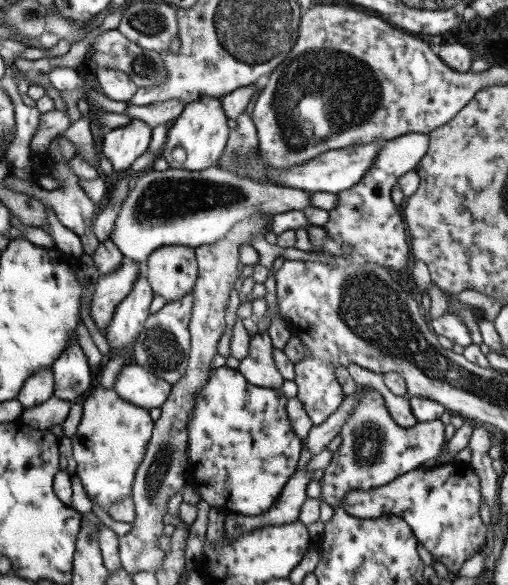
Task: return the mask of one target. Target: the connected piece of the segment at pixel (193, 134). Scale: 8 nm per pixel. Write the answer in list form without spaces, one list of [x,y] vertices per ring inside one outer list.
[[[202,96],[193,102],[185,103],[177,119],[171,122],[163,143],[162,158],[168,167],[188,171],[216,167],[229,134],[226,121],[219,98]]]

